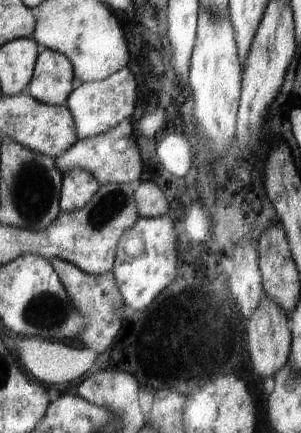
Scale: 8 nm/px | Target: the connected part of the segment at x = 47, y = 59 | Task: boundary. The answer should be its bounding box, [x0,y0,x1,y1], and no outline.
[28,48,72,106]

